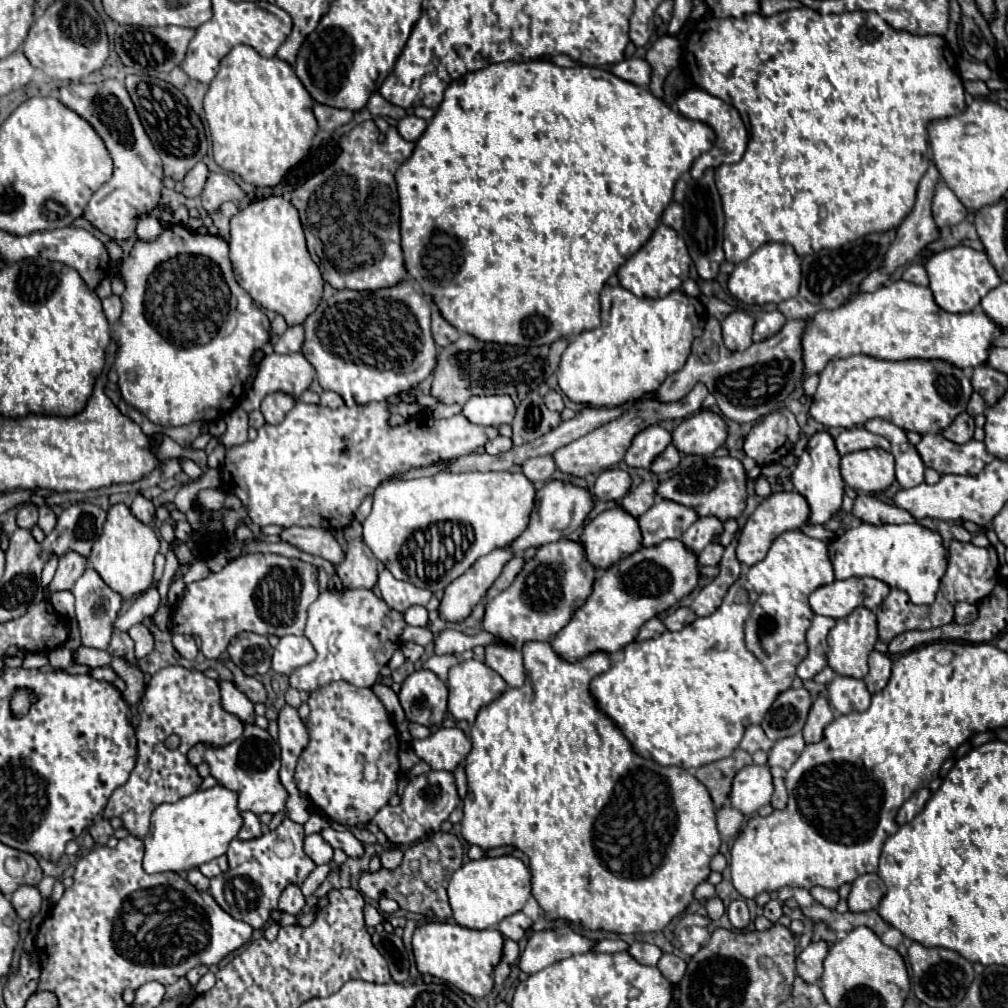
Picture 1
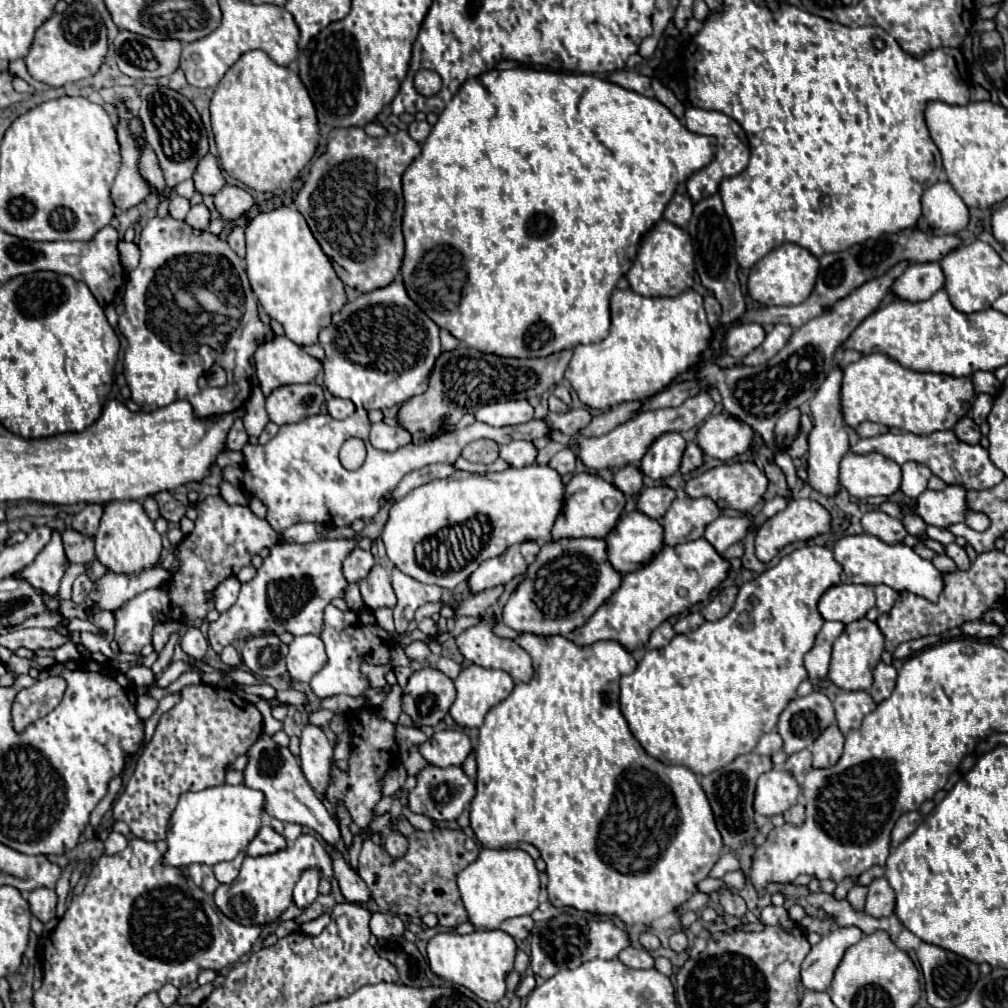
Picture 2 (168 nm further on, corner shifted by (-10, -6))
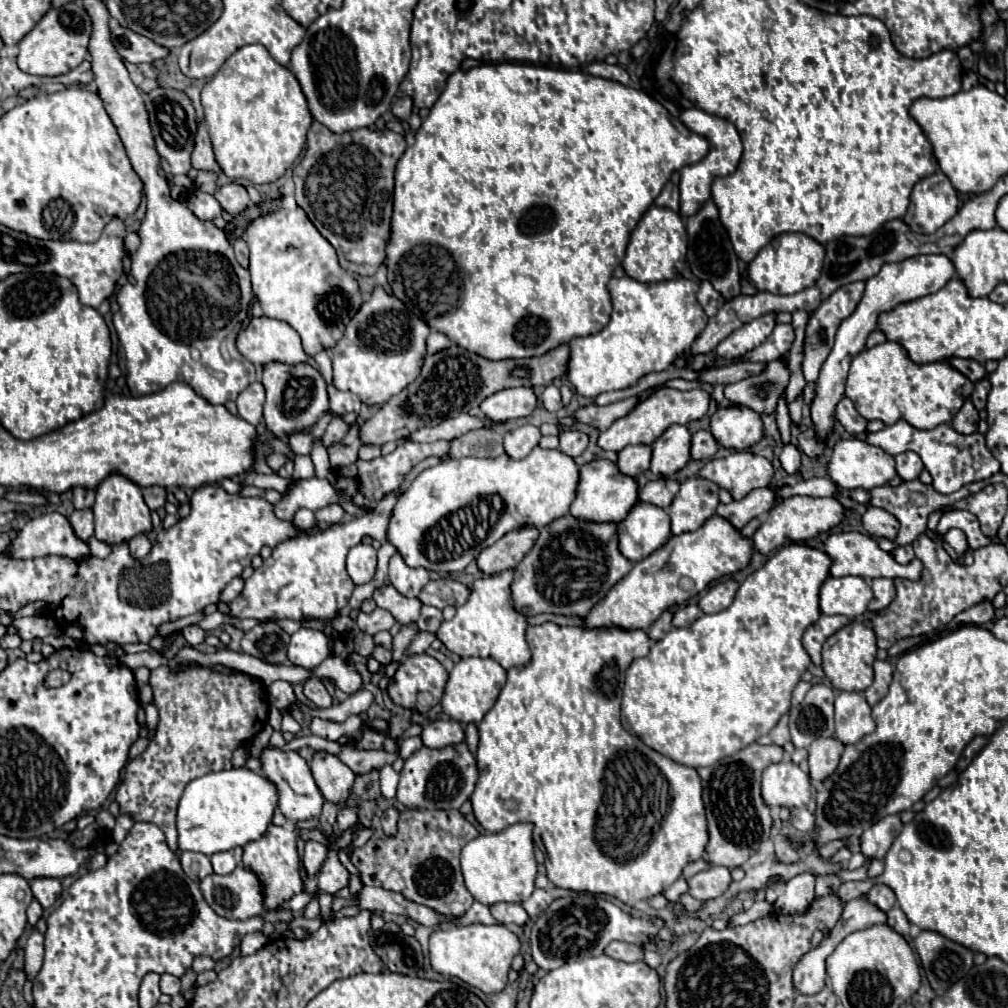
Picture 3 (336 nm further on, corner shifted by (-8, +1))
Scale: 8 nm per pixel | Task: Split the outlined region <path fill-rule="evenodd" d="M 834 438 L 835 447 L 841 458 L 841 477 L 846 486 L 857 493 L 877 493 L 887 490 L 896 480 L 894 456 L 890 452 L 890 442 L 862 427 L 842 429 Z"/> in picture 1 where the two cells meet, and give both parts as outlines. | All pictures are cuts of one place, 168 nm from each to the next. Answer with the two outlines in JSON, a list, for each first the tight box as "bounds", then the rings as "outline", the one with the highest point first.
[{"bounds":[834,426,890,457],"outline":[[[864,426],[842,429],[836,436],[834,443],[841,457],[870,448],[883,448],[890,451],[890,442],[882,436],[869,432]]]},{"bounds":[841,448,896,493],"outline":[[[870,448],[841,458],[841,477],[857,493],[887,490],[896,480],[894,456],[883,448]]]}]

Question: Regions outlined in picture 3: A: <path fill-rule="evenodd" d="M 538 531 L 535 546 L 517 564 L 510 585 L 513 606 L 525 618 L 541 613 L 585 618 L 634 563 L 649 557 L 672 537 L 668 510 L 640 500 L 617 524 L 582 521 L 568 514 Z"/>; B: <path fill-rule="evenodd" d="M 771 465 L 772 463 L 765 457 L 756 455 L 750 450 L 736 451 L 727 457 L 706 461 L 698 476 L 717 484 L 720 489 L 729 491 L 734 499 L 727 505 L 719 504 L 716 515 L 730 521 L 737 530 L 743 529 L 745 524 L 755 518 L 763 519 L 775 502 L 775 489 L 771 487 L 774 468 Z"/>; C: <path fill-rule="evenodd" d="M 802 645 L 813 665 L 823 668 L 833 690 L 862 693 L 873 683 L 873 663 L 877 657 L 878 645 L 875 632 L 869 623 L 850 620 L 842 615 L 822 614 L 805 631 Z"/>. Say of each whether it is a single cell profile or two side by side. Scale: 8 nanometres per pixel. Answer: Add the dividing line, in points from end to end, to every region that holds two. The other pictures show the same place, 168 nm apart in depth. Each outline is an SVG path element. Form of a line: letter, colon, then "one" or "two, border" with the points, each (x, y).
A: two, border (616, 524), (617, 548), (633, 563)
B: two, border (770, 487), (754, 488), (742, 498), (734, 500)
C: two, border (850, 620), (823, 643), (821, 647), (821, 665)

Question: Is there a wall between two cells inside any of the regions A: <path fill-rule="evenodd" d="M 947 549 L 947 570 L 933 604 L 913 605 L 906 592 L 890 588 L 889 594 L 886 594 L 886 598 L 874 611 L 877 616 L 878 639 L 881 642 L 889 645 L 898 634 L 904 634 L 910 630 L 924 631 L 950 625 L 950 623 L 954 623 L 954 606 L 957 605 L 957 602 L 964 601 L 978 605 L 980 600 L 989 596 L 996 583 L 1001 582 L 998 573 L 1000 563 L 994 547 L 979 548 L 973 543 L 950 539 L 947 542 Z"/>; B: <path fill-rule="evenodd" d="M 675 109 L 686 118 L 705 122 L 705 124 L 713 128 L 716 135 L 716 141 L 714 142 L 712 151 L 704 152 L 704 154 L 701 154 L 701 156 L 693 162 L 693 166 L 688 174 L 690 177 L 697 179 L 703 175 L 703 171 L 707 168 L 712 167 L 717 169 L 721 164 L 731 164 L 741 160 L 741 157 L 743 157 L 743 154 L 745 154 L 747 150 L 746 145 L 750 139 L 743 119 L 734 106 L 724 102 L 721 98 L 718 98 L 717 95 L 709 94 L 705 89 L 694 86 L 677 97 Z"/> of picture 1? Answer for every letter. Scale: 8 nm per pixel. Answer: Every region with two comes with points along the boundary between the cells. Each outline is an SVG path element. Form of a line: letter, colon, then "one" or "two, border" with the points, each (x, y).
A: one
B: one

